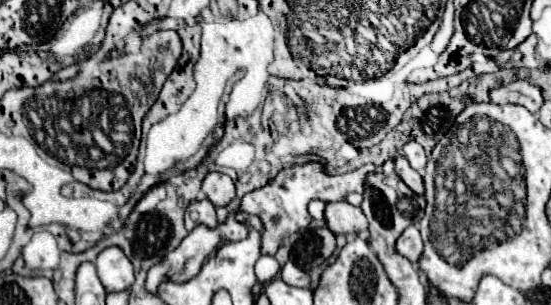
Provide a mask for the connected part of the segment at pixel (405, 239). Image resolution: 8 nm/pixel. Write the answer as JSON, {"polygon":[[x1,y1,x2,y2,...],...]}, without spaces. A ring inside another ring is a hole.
{"polygon":[[417,225,407,227,407,229,399,235,395,249,397,249,403,257,407,257,409,261,413,261,413,263,419,261,419,255,423,253,423,241,421,241,421,235,419,235]]}

